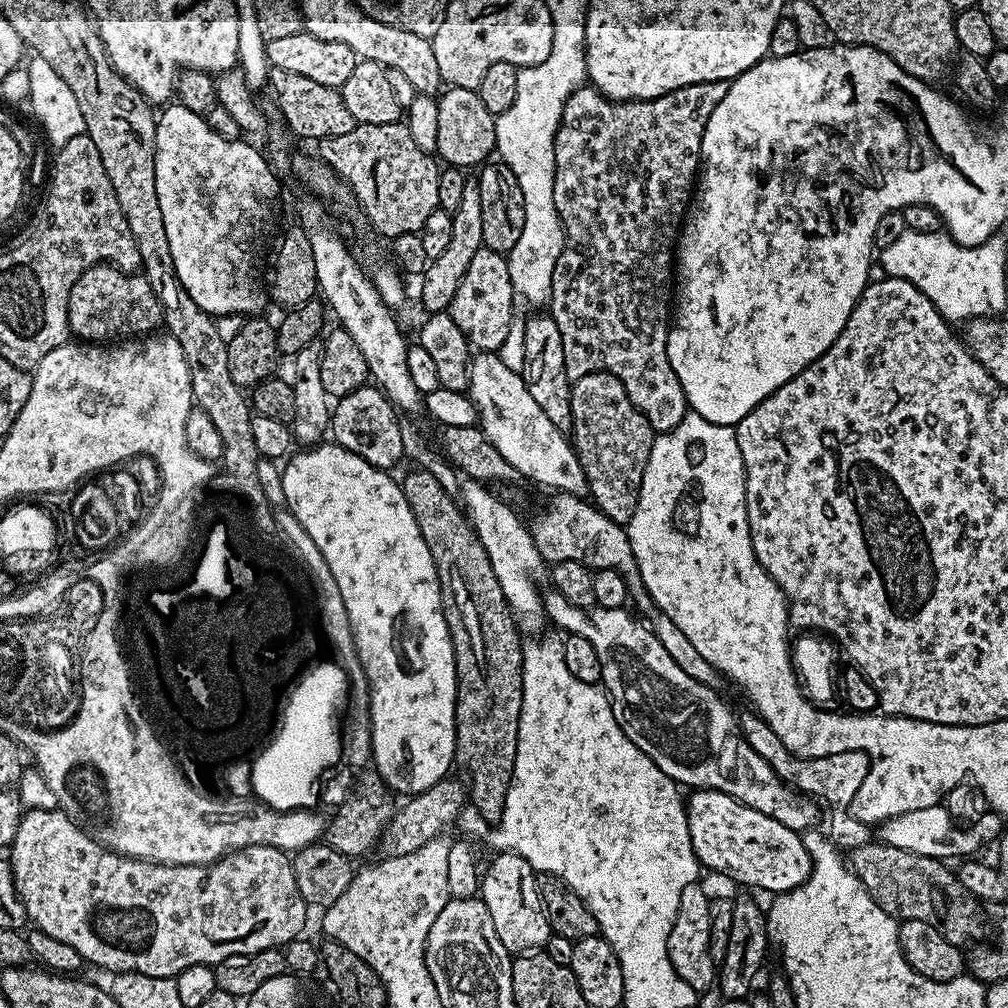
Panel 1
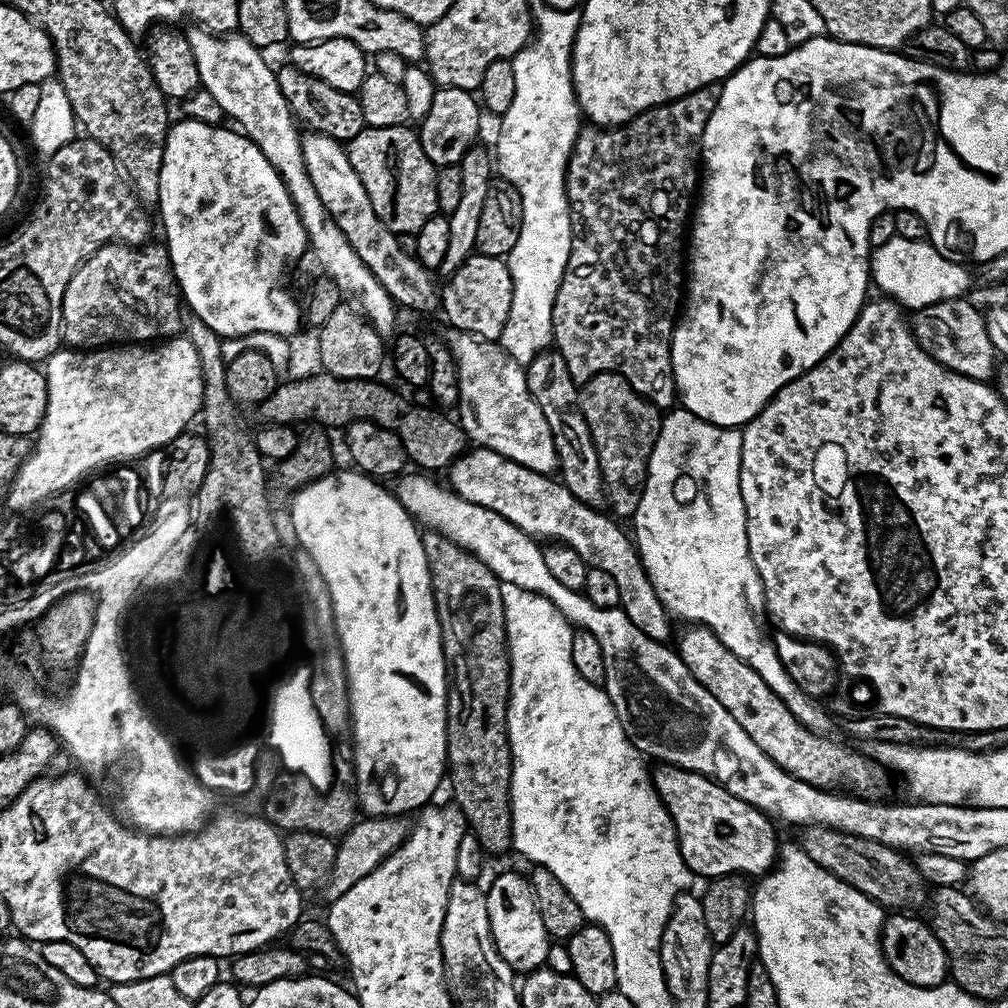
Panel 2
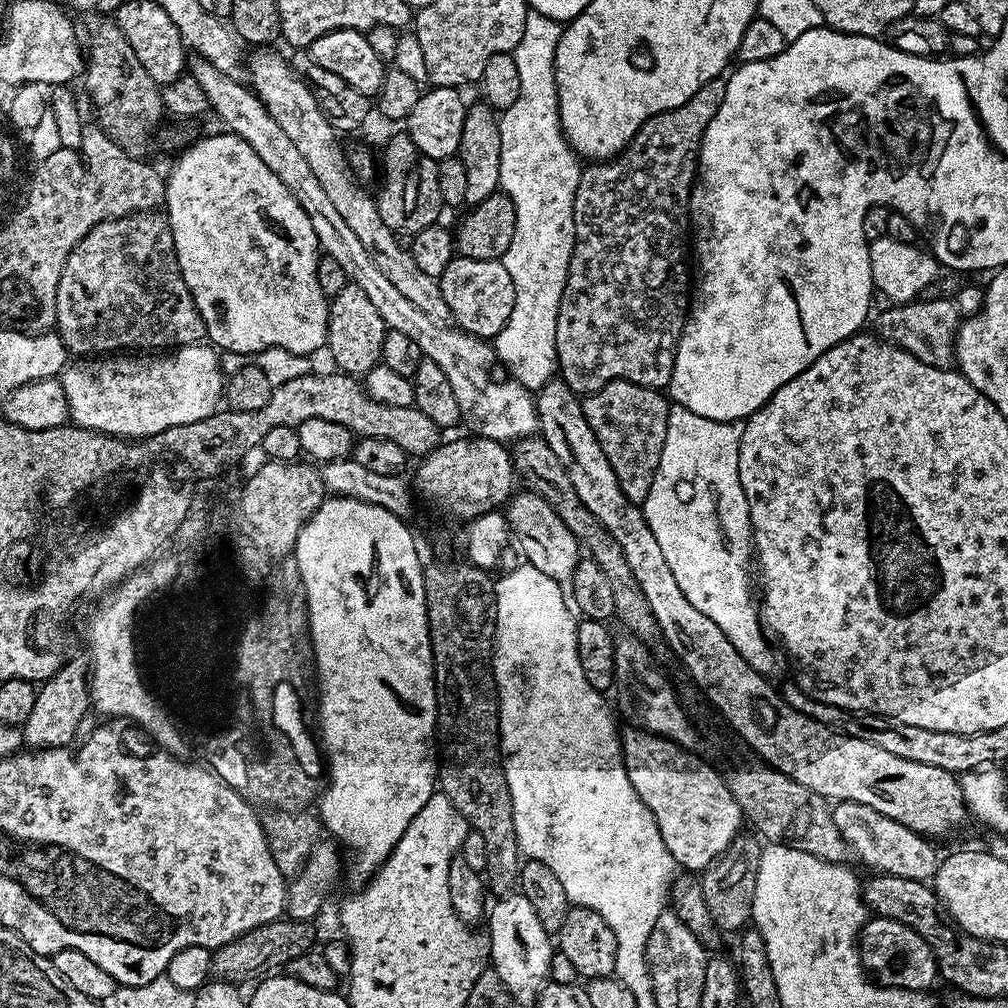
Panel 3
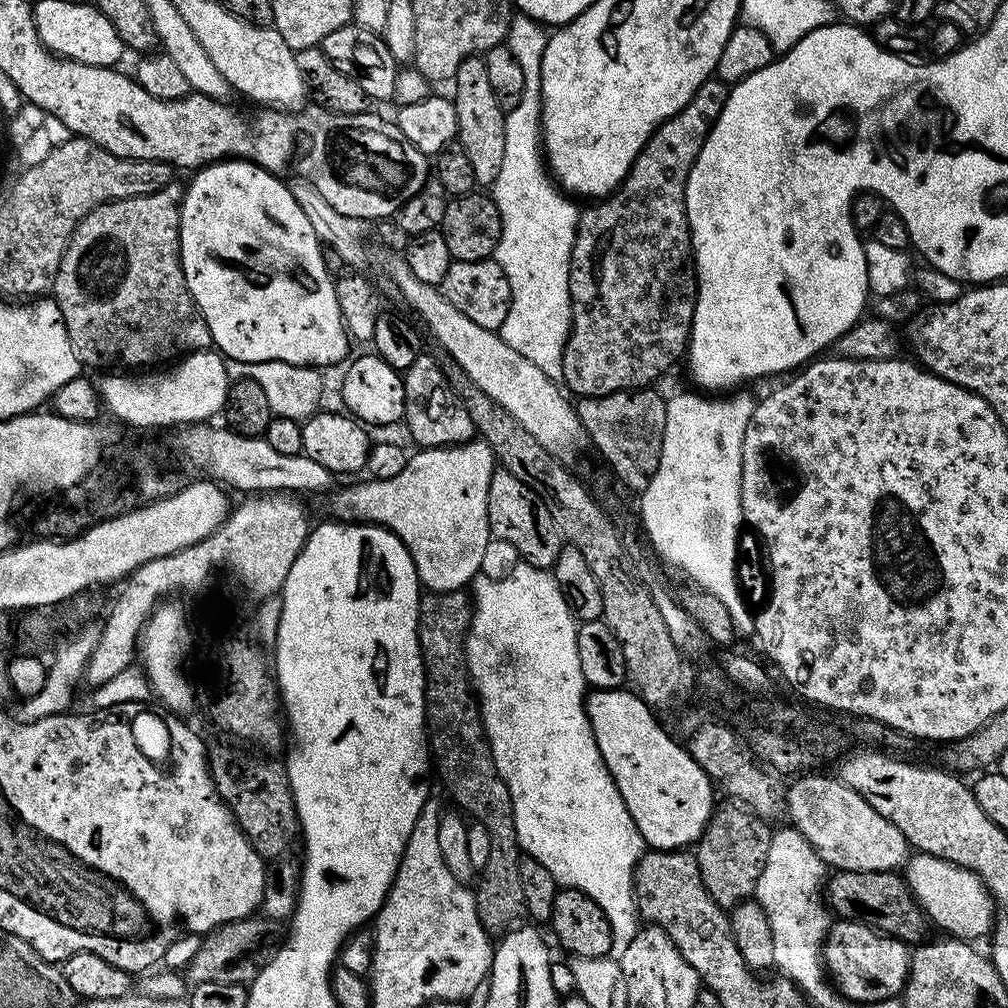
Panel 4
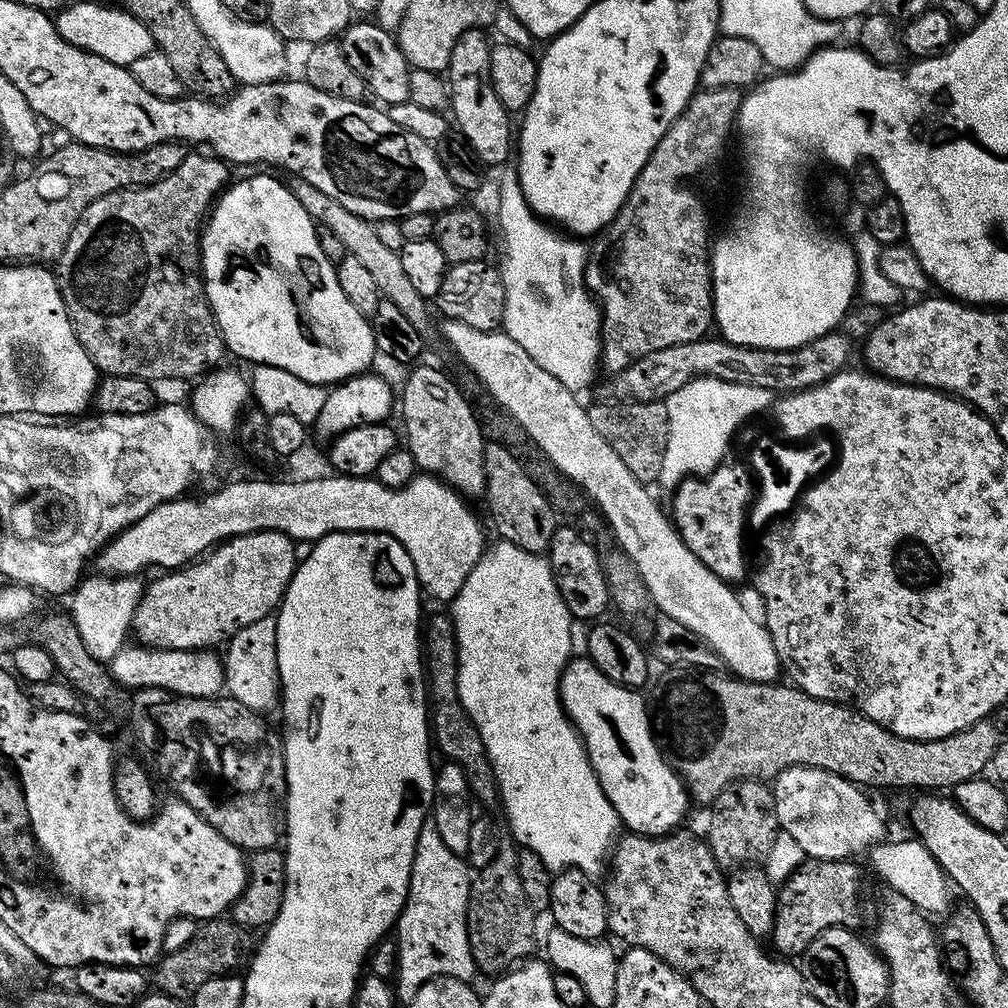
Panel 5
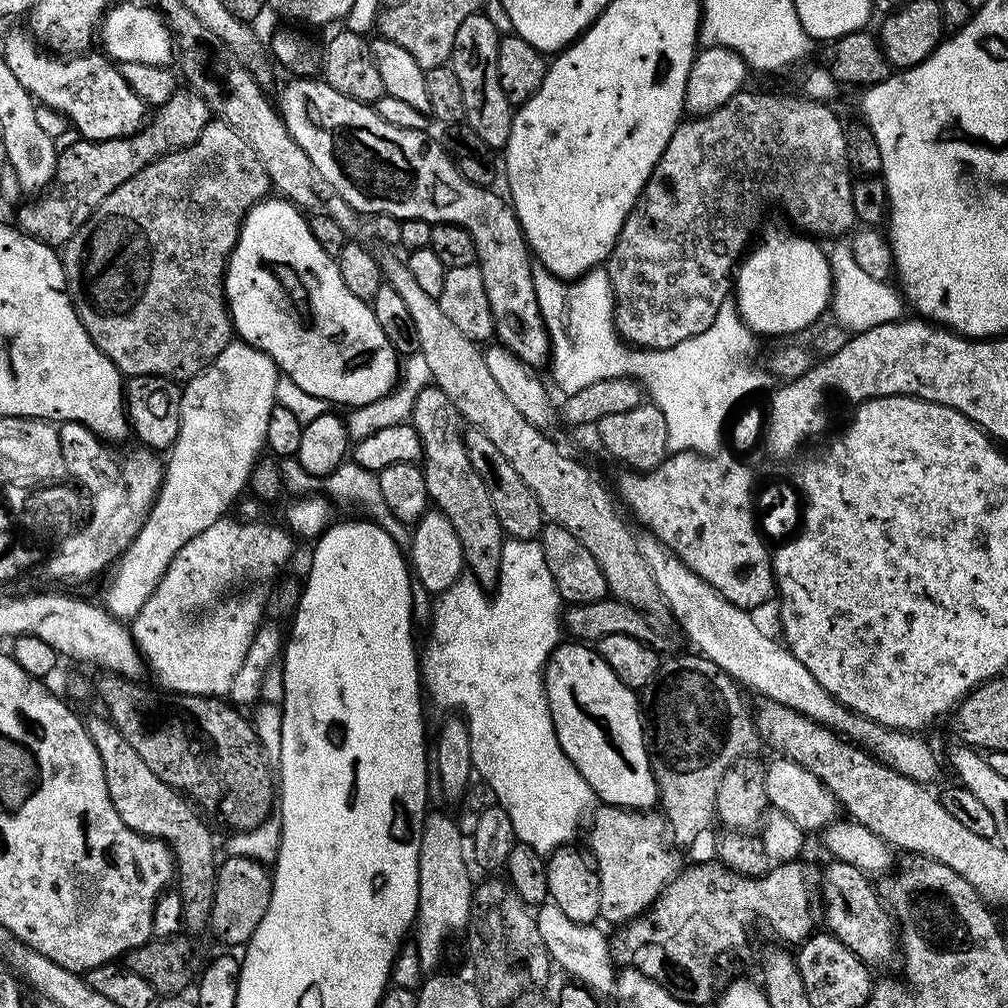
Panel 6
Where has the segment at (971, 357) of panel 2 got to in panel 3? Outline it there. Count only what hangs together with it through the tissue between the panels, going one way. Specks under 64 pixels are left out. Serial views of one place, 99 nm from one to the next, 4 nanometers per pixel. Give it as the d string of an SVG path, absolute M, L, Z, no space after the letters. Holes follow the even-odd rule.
M917 298L906 304L887 307L876 316L874 332L879 339L914 354L918 362L926 362L935 368L953 367L956 332L960 329L962 315L952 298L934 302L924 302Z

